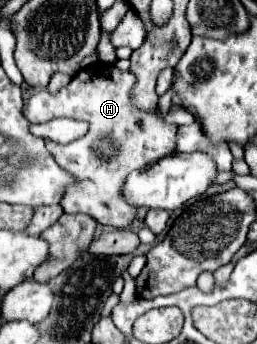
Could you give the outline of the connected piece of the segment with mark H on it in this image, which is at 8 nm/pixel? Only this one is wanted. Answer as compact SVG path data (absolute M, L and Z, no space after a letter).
M94 63L78 71L58 93L50 93L48 89L34 91L24 105L24 117L30 123L46 123L54 117L72 117L90 125L84 137L68 145L56 145L46 139L46 147L54 155L56 163L80 181L66 189L60 205L66 213L86 213L98 223L116 229L128 229L138 211L134 205L128 205L120 193L128 173L156 163L176 151L178 125L166 123L160 117L158 105L148 111L136 107L132 103L134 85L136 75L132 71L122 71L108 63Z

